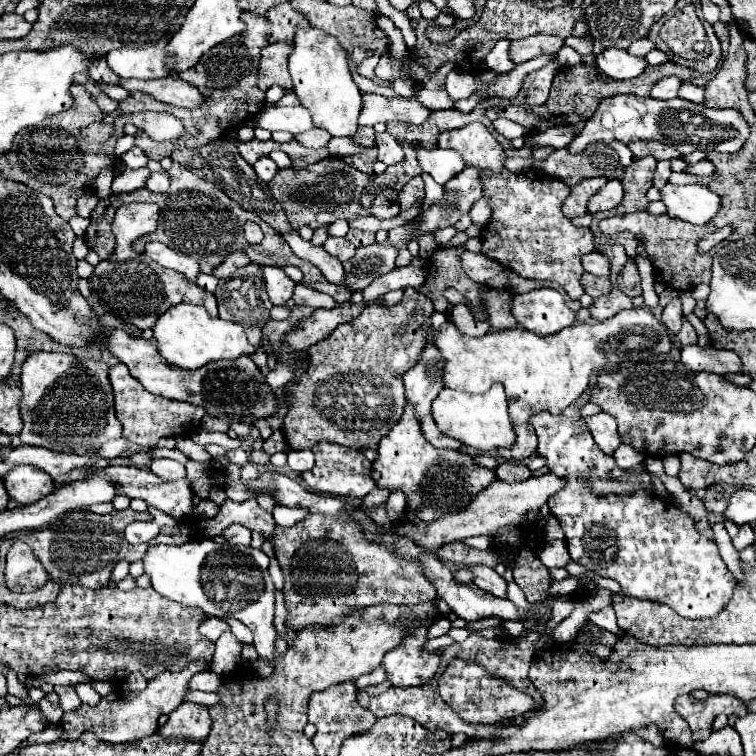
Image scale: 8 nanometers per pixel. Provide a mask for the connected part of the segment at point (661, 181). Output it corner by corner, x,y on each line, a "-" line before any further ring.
667,159
667,161
659,161
659,163
657,163
657,169
655,169
653,185
655,185
657,189
661,189
661,187
669,181
669,177
671,177
671,161
669,161
669,159

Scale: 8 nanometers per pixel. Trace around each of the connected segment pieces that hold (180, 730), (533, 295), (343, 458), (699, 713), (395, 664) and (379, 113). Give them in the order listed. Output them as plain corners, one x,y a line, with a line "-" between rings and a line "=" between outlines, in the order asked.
181,703
173,713
169,713
167,723
159,729
163,737
179,739
205,739
211,729
211,717
205,705
=
537,289
515,295
511,313
521,329
551,335
575,323
575,313
567,307
563,295
553,289
=
329,441
317,443
311,451
315,455
315,467
301,473
305,485
311,491
333,495
333,497
363,499
375,487
375,481
369,475
371,469
373,469
373,463
361,451
349,449
349,447
343,447
343,445
337,445
337,443
329,443
=
681,695
675,701
677,713
689,721
689,727
693,729
693,741
703,741
711,735
711,723
719,713
727,715
747,715
747,703
737,701
737,697
725,697
725,695
709,695
705,701
697,701
691,695
=
413,625
401,645
385,653
381,665
385,667
387,679
393,687
419,687
433,679
439,667
439,657
437,651
423,649
425,641
425,629
=
363,93
363,109
359,115
359,125
375,125
381,121
409,121
421,125
429,117
429,109
425,105
417,105
413,99
401,97
381,97
373,93

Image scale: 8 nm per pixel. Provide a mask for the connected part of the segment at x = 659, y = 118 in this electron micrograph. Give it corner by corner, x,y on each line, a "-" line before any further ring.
615,95
601,101
599,109
587,121
585,129
579,131
577,137
573,137
571,145
567,145
567,151
581,153
595,141
609,143
613,139
619,139
623,143
629,143
637,139
651,139
675,147
681,155
689,155
693,151
735,153
745,145
749,135
749,123
745,123
745,117
737,109
709,109
681,97
657,101
653,97
643,99
637,95

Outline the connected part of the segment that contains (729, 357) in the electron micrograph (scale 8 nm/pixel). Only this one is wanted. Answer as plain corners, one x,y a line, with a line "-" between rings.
687,345
681,349
681,363
693,373
739,373
741,359
733,351
721,351
715,347

